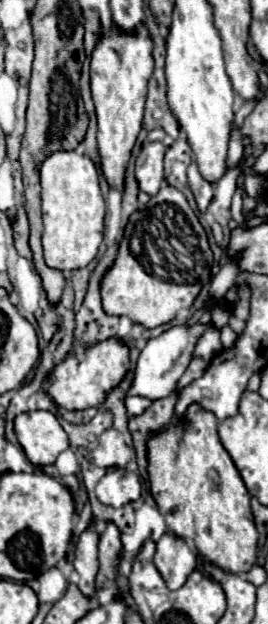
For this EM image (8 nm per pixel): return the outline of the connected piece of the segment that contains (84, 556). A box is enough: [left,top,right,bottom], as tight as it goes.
[74,520,98,596]

